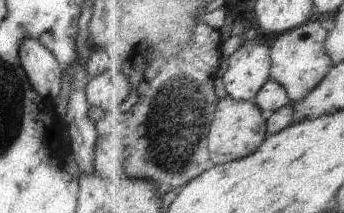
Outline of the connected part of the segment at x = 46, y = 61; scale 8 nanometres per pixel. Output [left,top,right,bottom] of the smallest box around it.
[18,38,63,98]

